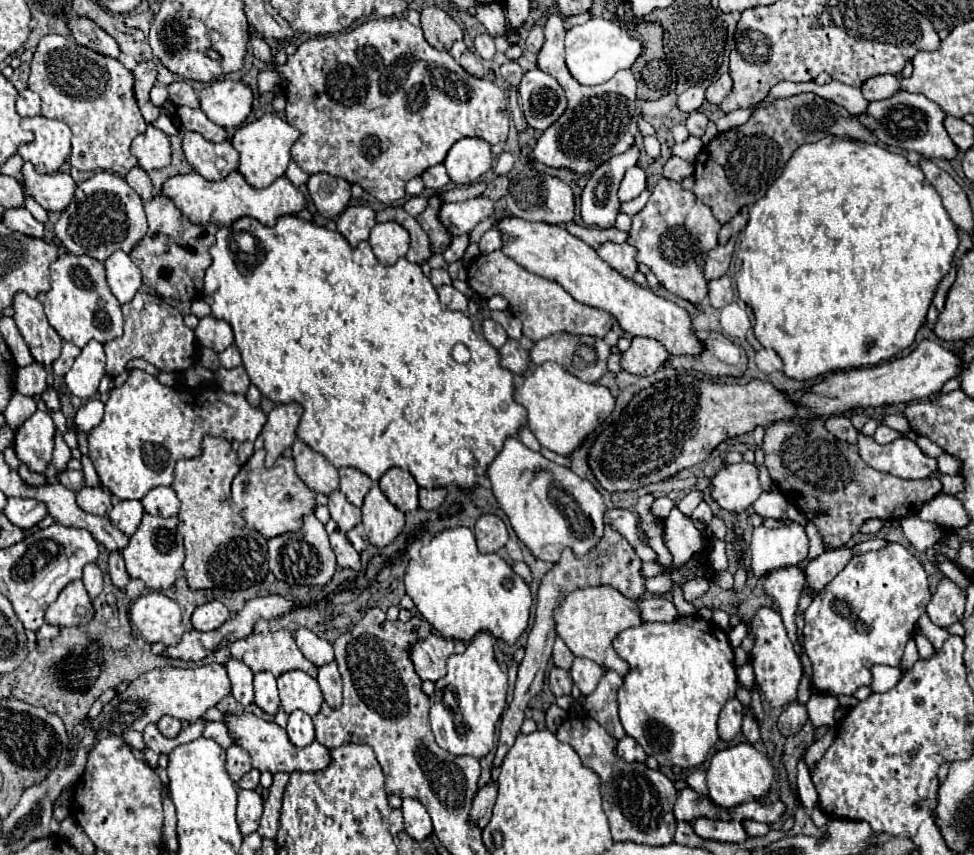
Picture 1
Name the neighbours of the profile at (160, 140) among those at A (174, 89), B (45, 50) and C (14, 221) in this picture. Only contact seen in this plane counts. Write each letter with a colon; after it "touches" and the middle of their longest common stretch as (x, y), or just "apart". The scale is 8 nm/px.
A: apart
B: touches (131, 143)
C: apart

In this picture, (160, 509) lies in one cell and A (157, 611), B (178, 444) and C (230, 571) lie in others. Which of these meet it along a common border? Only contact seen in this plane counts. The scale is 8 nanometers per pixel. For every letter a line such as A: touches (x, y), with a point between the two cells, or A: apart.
A: apart
B: touches (154, 488)
C: touches (177, 498)

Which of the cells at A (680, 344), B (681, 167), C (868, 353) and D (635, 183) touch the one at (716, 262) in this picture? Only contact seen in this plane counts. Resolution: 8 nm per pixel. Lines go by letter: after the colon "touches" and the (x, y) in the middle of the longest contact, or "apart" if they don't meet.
A: apart
B: apart
C: touches (733, 253)
D: apart

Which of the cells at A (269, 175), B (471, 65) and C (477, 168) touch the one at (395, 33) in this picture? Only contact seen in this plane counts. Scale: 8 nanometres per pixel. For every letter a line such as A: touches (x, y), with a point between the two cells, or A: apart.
A: touches (297, 137)
B: touches (465, 69)
C: touches (464, 138)

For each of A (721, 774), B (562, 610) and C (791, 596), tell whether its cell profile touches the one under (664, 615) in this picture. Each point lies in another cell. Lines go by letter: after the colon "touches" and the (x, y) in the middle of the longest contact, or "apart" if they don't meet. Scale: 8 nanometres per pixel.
A: apart
B: touches (640, 611)
C: apart

